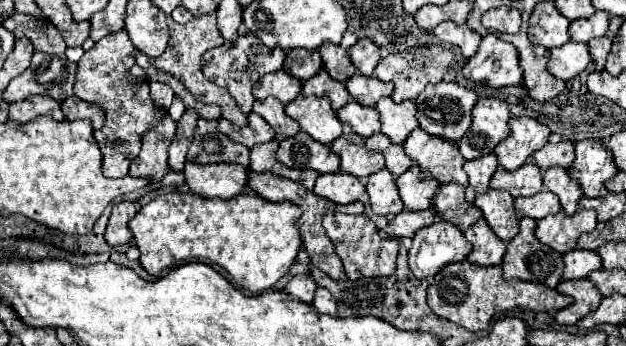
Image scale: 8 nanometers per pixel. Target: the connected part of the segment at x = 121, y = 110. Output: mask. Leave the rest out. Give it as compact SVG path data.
M122 28L120 32L108 34L102 40L98 40L96 46L84 52L84 56L78 62L74 94L78 98L100 104L100 108L104 108L106 112L106 124L104 128L94 130L94 138L104 154L102 172L108 178L124 178L128 174L132 160L140 152L140 136L144 134L144 128L160 120L160 112L156 112L148 92L148 82L128 72L130 66L136 64L134 56L136 48L132 46L128 32Z

